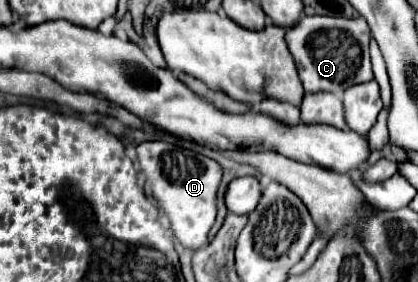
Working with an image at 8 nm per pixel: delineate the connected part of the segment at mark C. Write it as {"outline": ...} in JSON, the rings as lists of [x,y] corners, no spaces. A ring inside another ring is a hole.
{"outline":[[[301,16],[299,22],[291,28],[285,28],[285,42],[287,48],[295,60],[299,80],[305,88],[305,92],[333,92],[333,94],[343,94],[349,86],[369,82],[373,80],[373,70],[371,70],[371,58],[369,58],[369,40],[371,40],[371,30],[365,18],[333,18],[333,16]]]}

